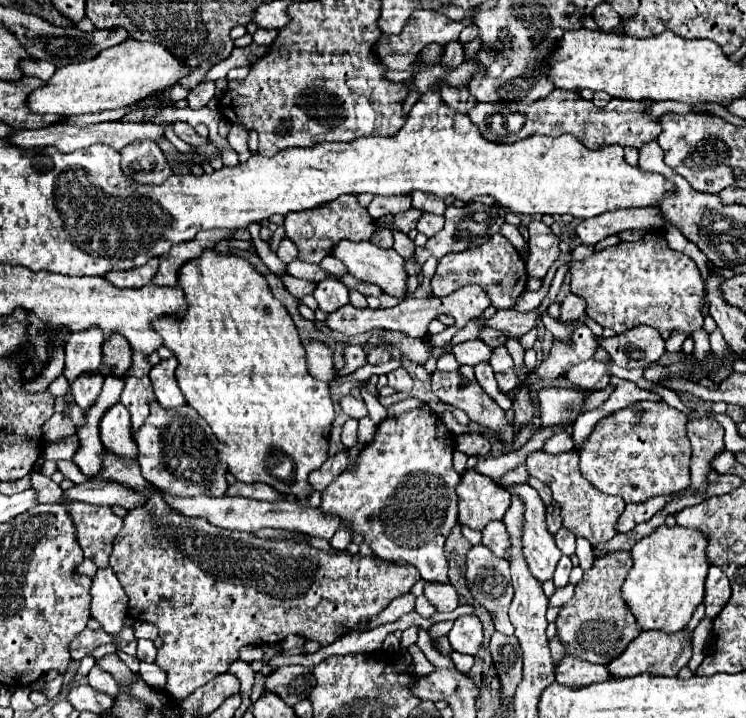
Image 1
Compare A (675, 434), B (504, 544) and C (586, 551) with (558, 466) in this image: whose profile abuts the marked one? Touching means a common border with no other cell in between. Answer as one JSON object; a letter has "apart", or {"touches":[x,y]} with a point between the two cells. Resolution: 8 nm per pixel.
{"A":{"touches":[594,485]},"B":"apart","C":{"touches":[586,539]}}

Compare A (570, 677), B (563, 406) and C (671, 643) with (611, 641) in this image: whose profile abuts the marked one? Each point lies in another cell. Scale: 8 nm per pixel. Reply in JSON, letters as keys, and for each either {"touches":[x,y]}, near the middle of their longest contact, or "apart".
{"A":{"touches":[585,660]},"B":"apart","C":{"touches":[623,651]}}

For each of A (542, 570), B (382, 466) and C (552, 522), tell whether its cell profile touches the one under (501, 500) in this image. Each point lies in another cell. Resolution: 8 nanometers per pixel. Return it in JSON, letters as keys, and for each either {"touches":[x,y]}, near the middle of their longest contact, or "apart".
{"A":{"touches":[502,488]},"B":{"touches":[457,498]},"C":"apart"}

